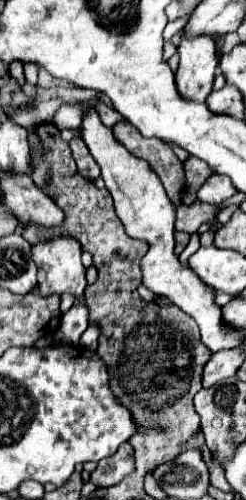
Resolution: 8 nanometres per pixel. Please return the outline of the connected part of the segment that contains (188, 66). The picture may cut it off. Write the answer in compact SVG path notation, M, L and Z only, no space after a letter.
M210 36L186 38L178 46L180 68L176 72L176 86L184 100L204 102L212 92L216 60L216 44Z

